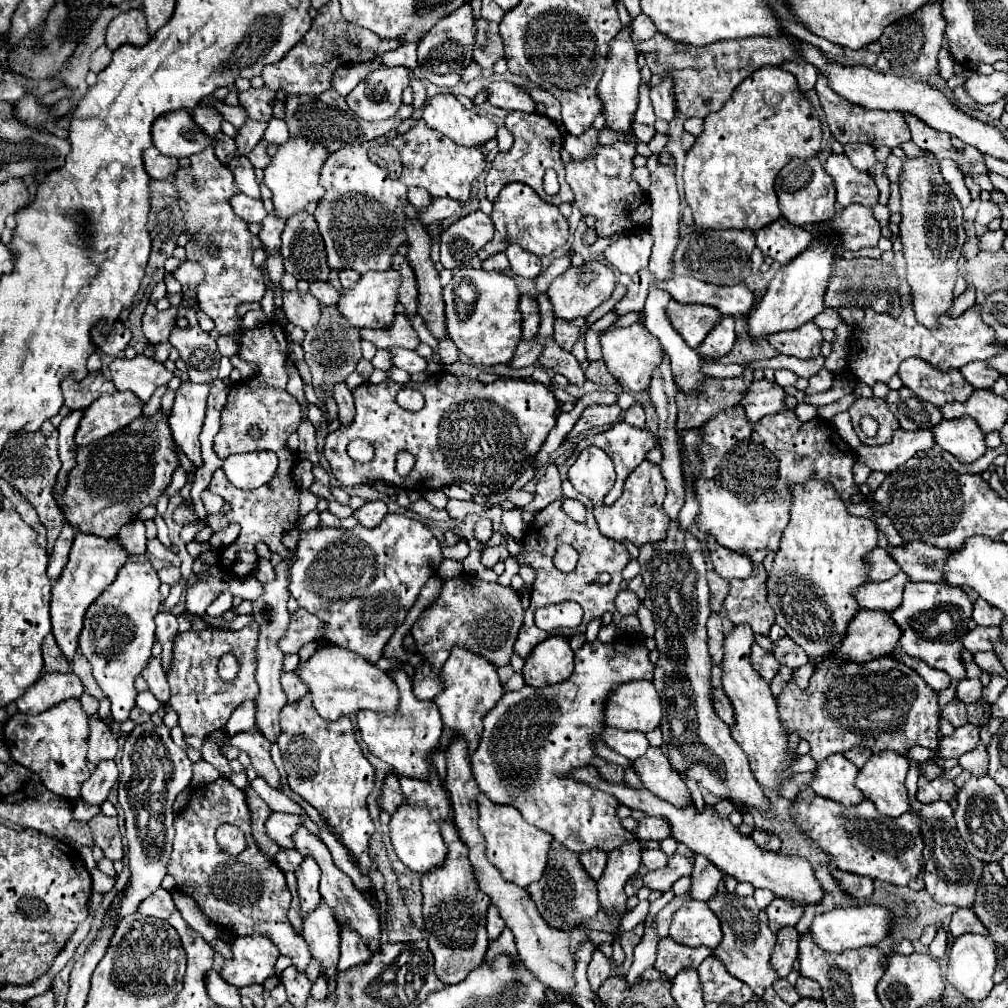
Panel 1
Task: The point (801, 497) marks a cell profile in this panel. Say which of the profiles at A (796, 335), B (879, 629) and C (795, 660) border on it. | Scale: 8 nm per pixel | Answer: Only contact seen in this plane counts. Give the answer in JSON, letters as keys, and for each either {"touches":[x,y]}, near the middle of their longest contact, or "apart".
{"A":"apart","B":{"touches":[845,631]},"C":{"touches":[800,646]}}

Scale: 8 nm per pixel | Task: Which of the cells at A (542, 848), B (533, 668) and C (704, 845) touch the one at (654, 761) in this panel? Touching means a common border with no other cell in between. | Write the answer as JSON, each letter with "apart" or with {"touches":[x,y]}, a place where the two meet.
{"A":"apart","B":"apart","C":{"touches":[666,799]}}

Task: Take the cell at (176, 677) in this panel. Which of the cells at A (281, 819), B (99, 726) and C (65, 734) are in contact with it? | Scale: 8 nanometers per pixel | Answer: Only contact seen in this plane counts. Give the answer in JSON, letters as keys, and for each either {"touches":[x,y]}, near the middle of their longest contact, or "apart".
{"A":"apart","B":"apart","C":"apart"}

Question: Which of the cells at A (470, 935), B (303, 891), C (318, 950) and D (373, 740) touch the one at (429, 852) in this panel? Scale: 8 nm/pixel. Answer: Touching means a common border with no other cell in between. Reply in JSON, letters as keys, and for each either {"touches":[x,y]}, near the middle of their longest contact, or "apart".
{"A":{"touches":[444,844]},"B":"apart","C":"apart","D":{"touches":[416,777]}}

